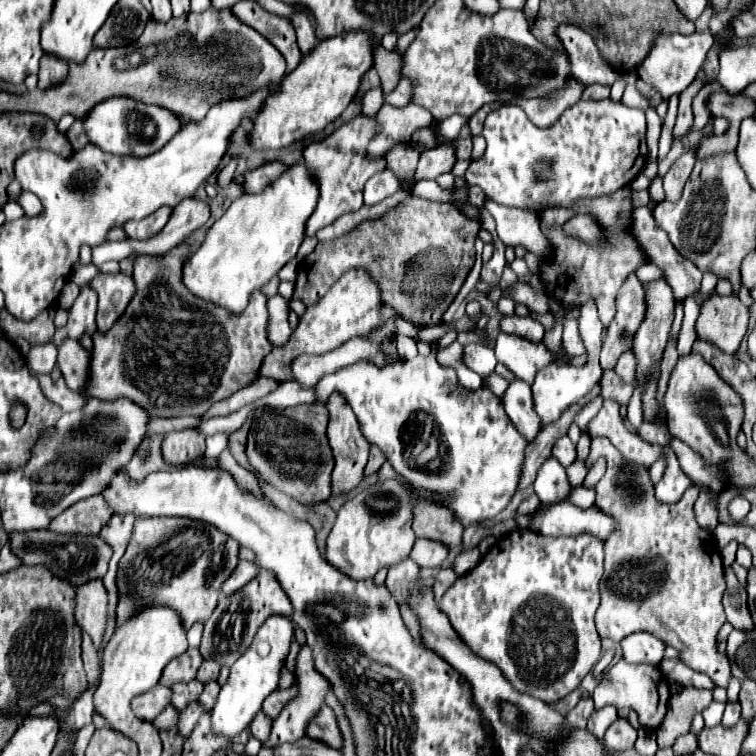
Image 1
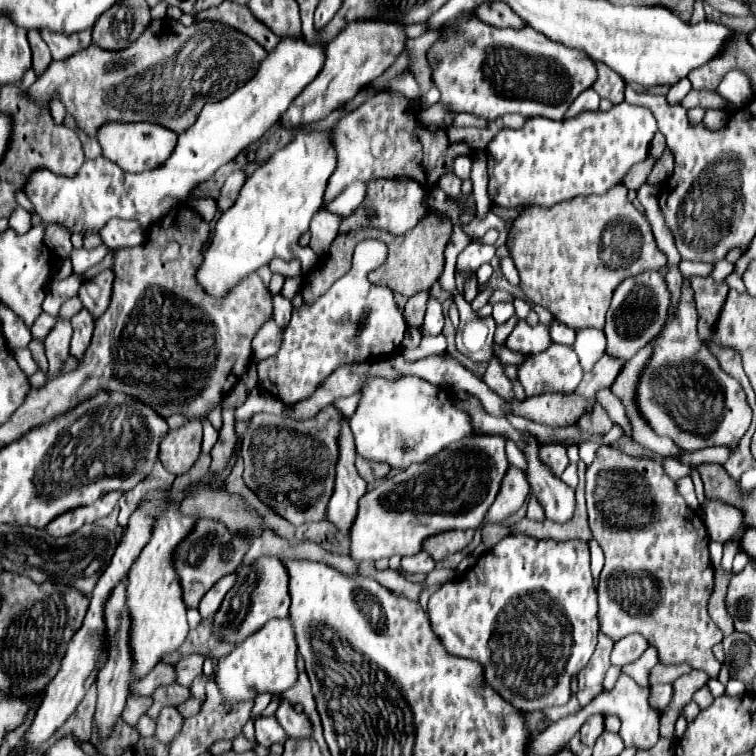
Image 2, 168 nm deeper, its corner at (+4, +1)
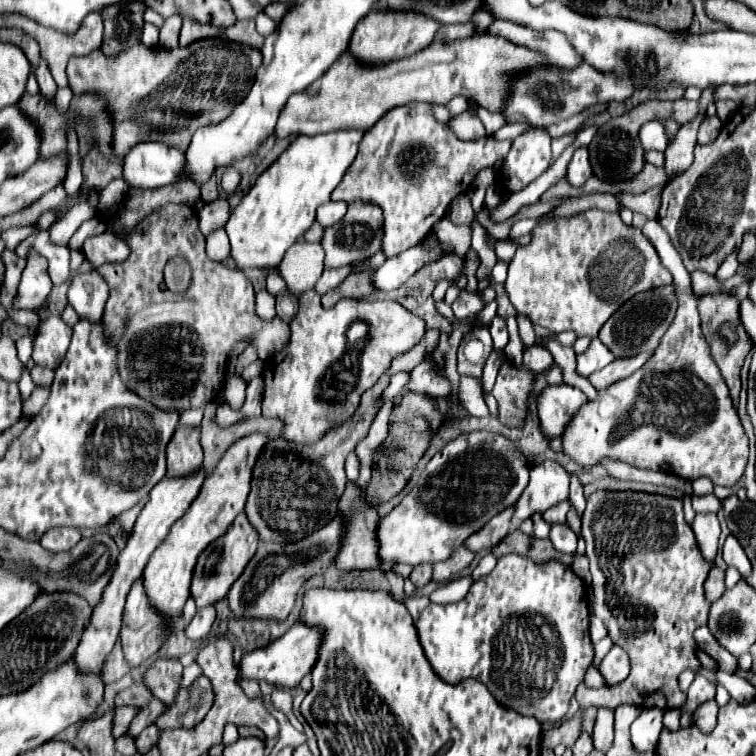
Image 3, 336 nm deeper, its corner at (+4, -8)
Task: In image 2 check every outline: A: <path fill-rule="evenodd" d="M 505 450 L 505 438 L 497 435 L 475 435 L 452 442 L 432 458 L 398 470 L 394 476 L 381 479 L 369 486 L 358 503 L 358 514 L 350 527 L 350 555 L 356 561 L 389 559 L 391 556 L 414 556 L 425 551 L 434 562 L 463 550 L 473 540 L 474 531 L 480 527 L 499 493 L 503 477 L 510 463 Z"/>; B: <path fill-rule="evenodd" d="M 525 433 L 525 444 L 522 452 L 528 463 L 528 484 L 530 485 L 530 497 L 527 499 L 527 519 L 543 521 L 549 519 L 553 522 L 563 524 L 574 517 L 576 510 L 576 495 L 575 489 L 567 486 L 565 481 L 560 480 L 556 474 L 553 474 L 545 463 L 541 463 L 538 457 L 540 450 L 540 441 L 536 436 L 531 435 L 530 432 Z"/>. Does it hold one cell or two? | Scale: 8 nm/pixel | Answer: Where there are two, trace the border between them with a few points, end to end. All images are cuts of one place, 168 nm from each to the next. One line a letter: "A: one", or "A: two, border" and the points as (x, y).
A: two, border (473, 531), (469, 528), (436, 533), (424, 540), (421, 547), (422, 550)
B: two, border (530, 495), (532, 494), (540, 503), (546, 518)

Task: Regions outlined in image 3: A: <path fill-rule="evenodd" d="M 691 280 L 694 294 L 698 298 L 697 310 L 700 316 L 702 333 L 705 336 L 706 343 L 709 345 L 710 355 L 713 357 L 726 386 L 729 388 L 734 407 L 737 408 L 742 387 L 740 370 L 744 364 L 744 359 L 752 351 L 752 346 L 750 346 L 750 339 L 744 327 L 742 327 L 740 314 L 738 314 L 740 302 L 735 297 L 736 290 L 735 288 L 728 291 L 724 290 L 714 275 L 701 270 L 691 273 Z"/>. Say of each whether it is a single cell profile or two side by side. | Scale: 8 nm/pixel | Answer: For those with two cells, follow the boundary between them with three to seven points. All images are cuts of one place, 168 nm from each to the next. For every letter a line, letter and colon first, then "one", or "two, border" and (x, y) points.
A: two, border (697, 295), (703, 293), (714, 295), (732, 294), (734, 296)

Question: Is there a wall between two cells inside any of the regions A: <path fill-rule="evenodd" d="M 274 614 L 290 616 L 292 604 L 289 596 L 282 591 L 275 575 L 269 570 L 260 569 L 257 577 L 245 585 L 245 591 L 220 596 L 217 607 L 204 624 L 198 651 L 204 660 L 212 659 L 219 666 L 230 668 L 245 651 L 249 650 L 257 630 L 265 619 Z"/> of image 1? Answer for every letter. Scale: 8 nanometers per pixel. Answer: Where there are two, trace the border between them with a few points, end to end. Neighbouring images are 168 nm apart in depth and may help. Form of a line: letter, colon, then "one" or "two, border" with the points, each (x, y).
A: one

